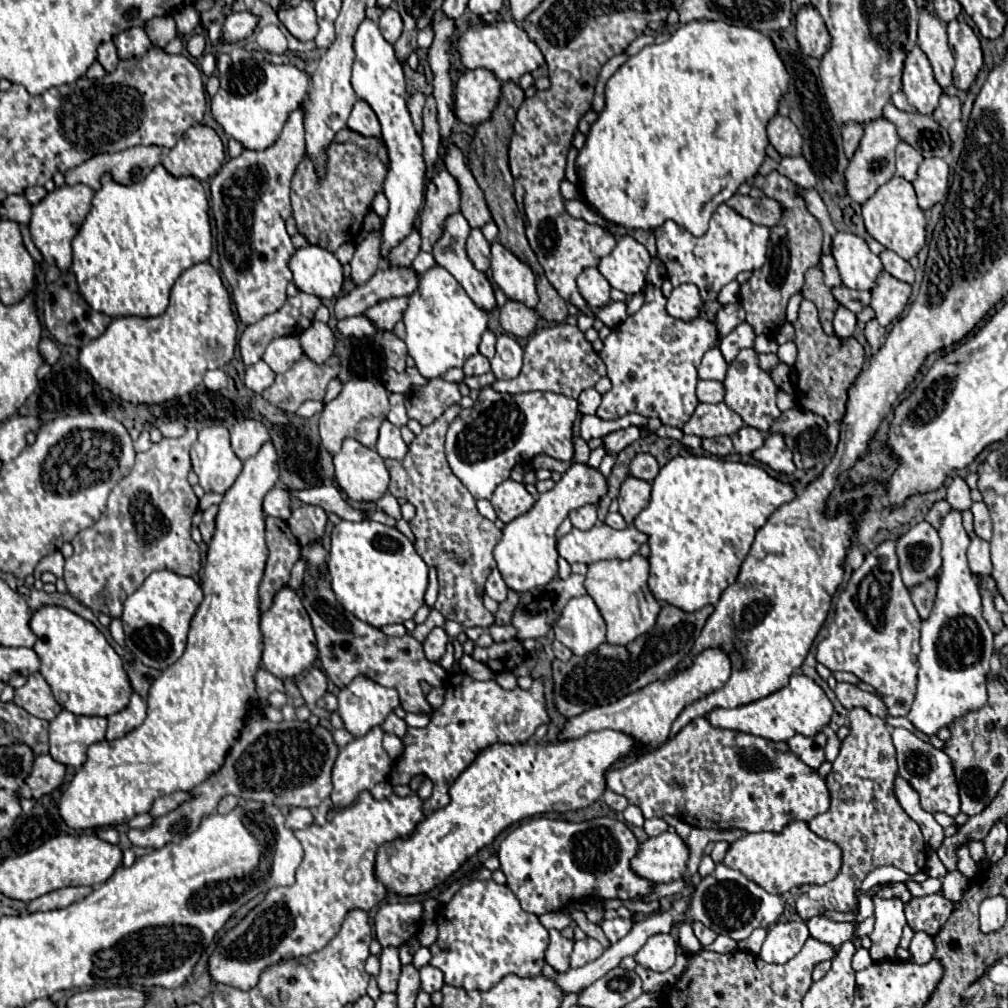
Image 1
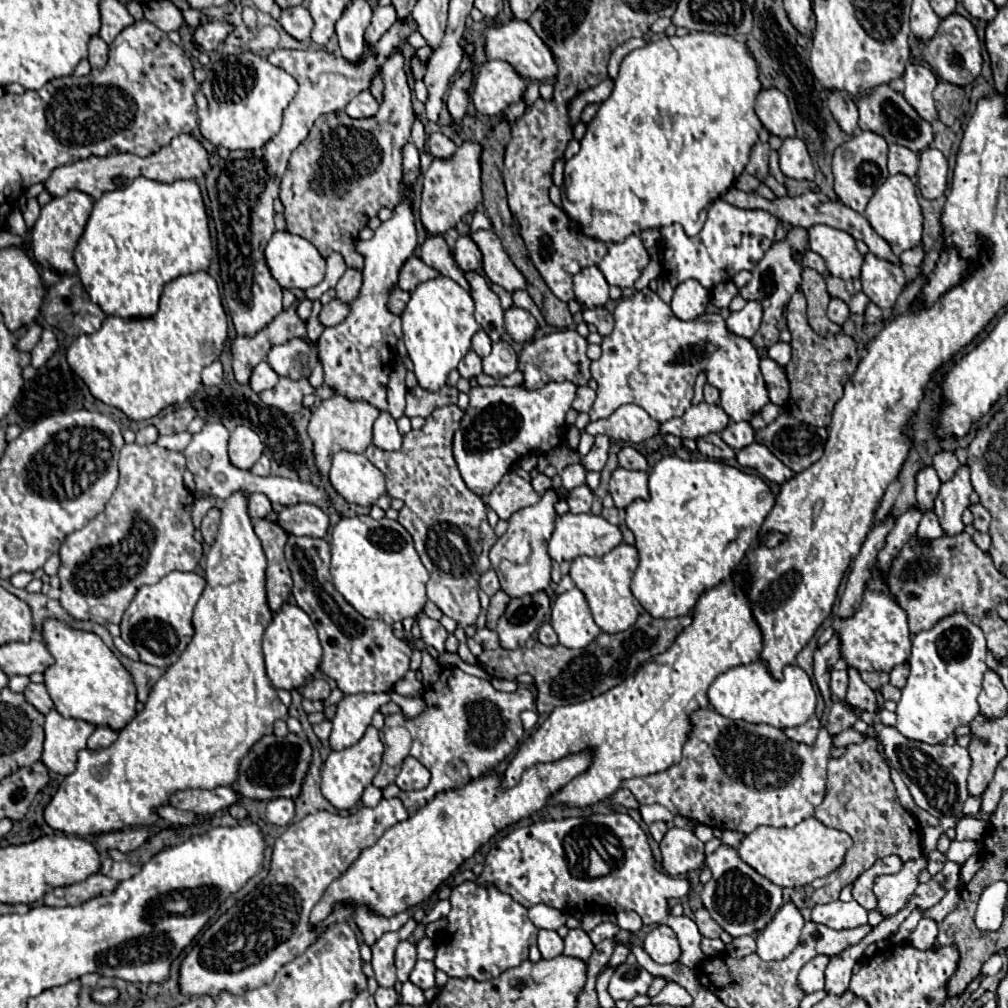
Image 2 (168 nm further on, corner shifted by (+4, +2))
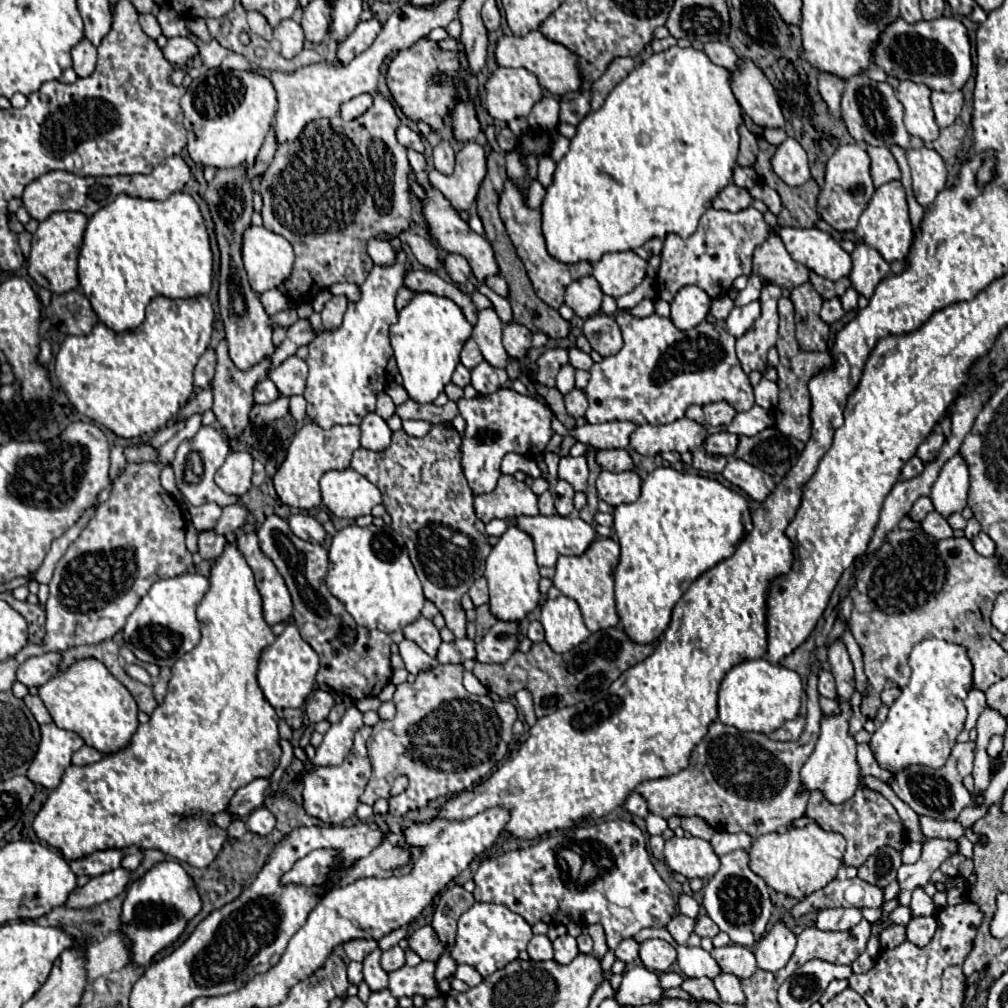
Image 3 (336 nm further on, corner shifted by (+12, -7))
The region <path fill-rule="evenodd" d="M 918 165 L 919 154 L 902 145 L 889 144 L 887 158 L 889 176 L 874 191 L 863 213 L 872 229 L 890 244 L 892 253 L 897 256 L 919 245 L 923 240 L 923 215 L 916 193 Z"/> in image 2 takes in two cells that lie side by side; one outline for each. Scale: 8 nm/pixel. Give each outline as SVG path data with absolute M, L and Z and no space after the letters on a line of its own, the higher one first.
M889 144L887 168L889 175L903 174L916 181L919 154L898 144Z
M903 174L889 175L874 191L863 215L872 229L884 238L894 255L901 255L903 251L919 245L923 240L923 215L918 197L916 181Z

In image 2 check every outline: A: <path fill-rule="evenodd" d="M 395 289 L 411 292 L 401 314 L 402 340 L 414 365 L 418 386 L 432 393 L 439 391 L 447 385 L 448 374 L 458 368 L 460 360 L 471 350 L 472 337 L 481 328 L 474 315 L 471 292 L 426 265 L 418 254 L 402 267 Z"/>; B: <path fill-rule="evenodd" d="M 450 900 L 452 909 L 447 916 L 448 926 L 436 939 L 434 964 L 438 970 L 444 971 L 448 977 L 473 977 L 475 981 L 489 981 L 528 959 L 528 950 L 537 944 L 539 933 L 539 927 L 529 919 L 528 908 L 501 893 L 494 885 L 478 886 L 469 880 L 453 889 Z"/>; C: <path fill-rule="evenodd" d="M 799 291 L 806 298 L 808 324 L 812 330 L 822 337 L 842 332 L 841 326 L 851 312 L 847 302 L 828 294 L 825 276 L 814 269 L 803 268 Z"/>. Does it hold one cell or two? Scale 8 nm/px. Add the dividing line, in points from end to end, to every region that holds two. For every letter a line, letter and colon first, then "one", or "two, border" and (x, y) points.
A: two, border (440, 274), (420, 282), (410, 291)
B: one
C: two, border (830, 297), (826, 307), (826, 315), (840, 326)

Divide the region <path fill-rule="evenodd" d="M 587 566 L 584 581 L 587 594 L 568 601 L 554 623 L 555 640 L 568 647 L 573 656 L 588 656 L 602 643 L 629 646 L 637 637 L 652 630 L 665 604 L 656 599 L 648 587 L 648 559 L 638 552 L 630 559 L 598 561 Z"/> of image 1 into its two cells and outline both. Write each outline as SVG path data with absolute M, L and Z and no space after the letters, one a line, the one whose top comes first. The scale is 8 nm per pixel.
M635 553L630 559L592 563L585 575L584 588L596 602L607 626L606 642L614 646L629 646L640 635L652 630L664 602L654 597L648 587L649 560Z
M585 594L568 601L553 634L573 656L588 656L606 642L607 626L594 599Z

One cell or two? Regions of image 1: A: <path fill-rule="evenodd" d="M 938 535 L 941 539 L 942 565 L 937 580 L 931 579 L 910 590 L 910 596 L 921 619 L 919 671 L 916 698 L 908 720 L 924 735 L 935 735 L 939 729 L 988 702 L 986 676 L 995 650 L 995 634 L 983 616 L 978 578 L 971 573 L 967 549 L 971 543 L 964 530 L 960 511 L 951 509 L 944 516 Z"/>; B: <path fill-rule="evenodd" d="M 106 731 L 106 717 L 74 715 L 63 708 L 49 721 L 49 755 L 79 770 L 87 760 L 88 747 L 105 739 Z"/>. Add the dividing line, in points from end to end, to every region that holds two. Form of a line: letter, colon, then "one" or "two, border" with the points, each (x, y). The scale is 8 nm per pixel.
A: two, border (937, 580), (931, 608), (927, 616), (922, 619)
B: one

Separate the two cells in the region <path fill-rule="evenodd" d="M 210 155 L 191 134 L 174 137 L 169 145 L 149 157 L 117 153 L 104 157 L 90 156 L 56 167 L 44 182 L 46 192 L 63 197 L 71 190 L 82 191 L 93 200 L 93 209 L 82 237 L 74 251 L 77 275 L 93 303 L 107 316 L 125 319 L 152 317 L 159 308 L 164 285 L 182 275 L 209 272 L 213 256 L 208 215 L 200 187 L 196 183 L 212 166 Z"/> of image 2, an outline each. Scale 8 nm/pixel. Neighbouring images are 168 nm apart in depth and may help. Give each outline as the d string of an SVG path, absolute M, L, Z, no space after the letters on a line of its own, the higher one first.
M180 134L174 137L169 145L162 147L160 151L149 155L149 157L138 157L132 153L117 153L104 157L90 156L56 167L44 182L44 189L52 198L63 197L68 191L76 189L96 201L108 191L128 187L139 176L167 184L179 180L200 179L200 177L205 177L212 166L212 161L208 163L208 159L211 160L210 155L198 140L194 139L191 134Z
M139 176L136 177L134 182L128 185L128 187L117 189L116 191L108 191L104 193L100 199L93 201L93 209L86 223L84 233L78 240L77 247L74 251L74 259L77 266L77 275L79 275L82 285L86 288L86 292L88 292L90 299L93 303L97 303L107 316L118 316L125 319L152 317L157 313L159 299L166 283L182 275L189 275L197 271L209 272L213 256L213 243L210 237L210 229L208 228L209 216L207 215L204 201L202 201L203 197L202 193L200 193L200 187L198 187L196 182L196 180L179 180L172 184L167 184Z

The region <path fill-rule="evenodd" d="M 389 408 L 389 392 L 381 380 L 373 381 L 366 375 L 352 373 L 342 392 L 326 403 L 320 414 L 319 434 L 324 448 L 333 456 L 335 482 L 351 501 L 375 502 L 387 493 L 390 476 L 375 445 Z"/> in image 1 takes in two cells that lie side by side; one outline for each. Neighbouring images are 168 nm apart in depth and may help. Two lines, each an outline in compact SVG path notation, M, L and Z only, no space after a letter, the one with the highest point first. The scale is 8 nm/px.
M352 373L350 379L343 384L342 392L336 399L326 403L320 414L319 434L324 448L334 456L346 438L356 439L366 447L375 448L380 426L387 420L389 408L389 392L381 380L373 381L366 375Z
M356 439L343 440L340 451L334 454L335 482L351 501L375 502L387 493L390 476L384 460L378 455L375 448L366 447Z

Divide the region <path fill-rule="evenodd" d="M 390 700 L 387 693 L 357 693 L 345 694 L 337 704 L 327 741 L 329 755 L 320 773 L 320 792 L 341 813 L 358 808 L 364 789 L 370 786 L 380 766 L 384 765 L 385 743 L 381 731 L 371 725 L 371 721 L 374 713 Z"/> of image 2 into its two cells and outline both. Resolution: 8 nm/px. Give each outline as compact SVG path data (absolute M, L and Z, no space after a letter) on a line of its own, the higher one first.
M387 693L345 694L337 704L327 747L333 751L342 751L356 745L370 726L376 711L390 702Z
M371 724L356 745L342 751L329 749L329 755L323 762L320 773L320 792L322 792L323 797L341 813L357 809L364 789L370 786L374 776L378 774L380 766L384 765L384 750L385 743L382 740L381 731Z

